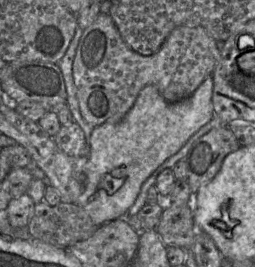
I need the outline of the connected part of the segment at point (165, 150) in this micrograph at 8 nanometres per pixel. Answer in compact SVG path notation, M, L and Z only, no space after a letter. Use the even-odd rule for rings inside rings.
M212 76L190 96L174 103L166 101L154 85L146 85L124 117L94 127L86 184L75 204L82 207L98 227L125 215L147 178L214 117L212 93Z

